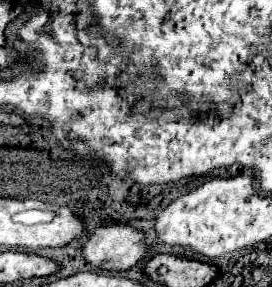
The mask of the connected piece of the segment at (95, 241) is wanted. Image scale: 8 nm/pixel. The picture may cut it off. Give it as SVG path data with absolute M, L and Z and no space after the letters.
M101 226L89 234L81 254L97 270L129 270L145 258L143 234L129 226Z

